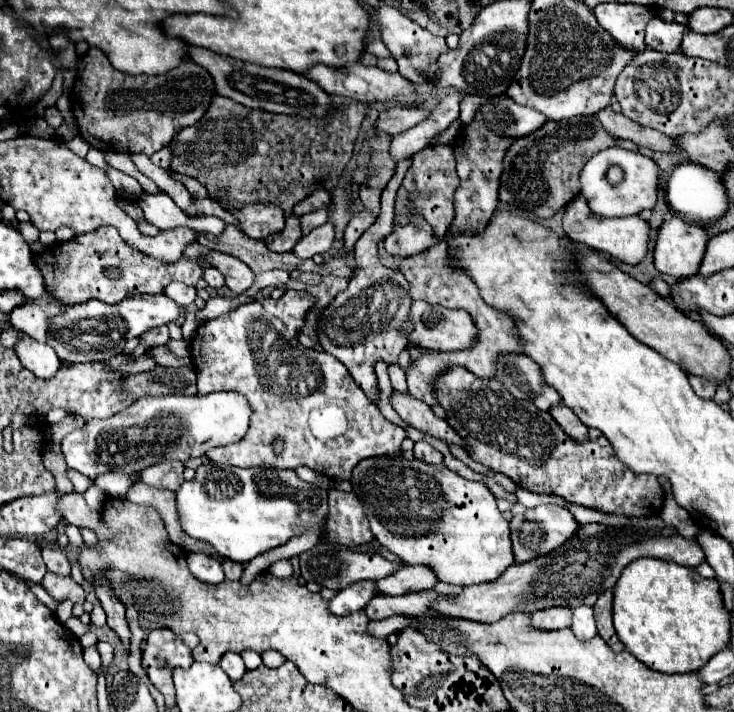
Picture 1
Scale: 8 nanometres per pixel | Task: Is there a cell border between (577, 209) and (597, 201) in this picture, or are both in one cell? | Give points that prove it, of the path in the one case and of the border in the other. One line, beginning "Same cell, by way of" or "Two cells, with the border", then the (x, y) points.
Two cells, with the border (579, 195), (582, 198), (586, 199), (586, 202), (588, 203), (588, 208), (590, 208), (592, 214), (595, 214), (596, 216), (626, 217), (638, 215)

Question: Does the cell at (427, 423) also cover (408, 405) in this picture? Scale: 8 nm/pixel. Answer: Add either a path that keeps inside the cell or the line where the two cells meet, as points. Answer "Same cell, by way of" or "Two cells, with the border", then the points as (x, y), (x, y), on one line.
Same cell, by way of (418, 416)

